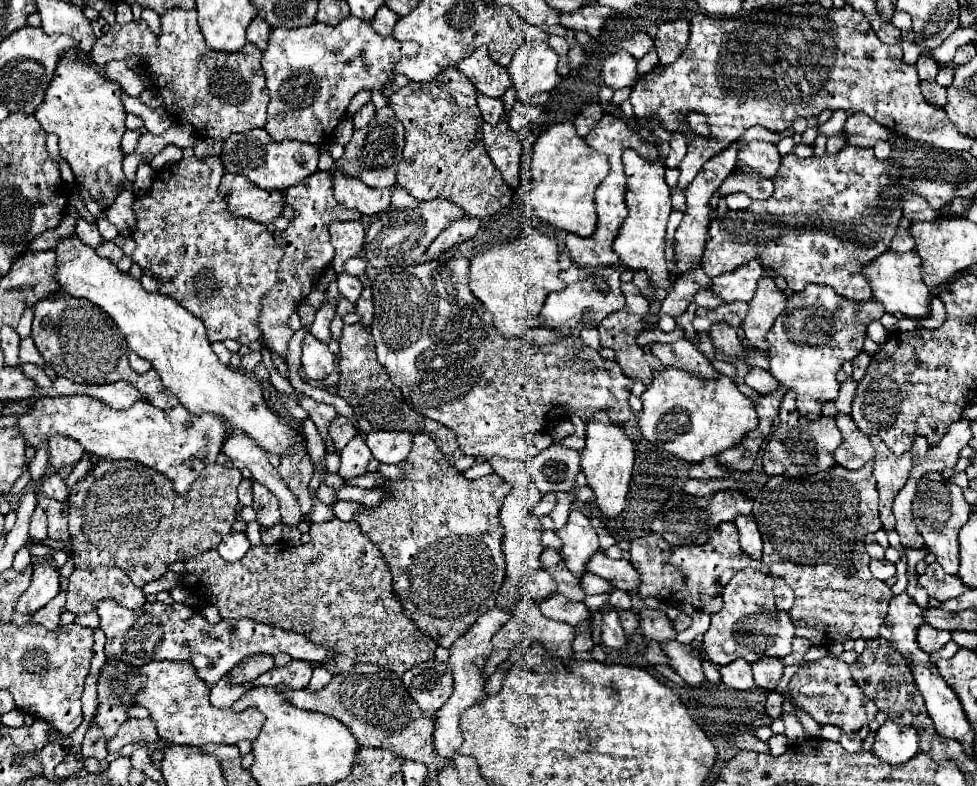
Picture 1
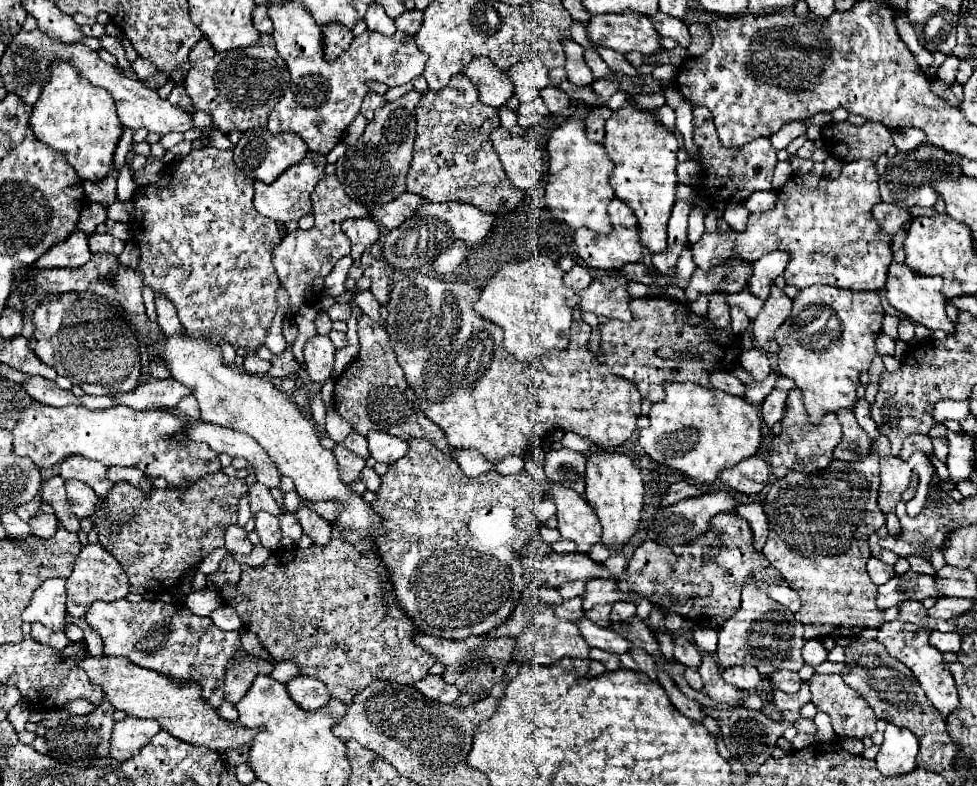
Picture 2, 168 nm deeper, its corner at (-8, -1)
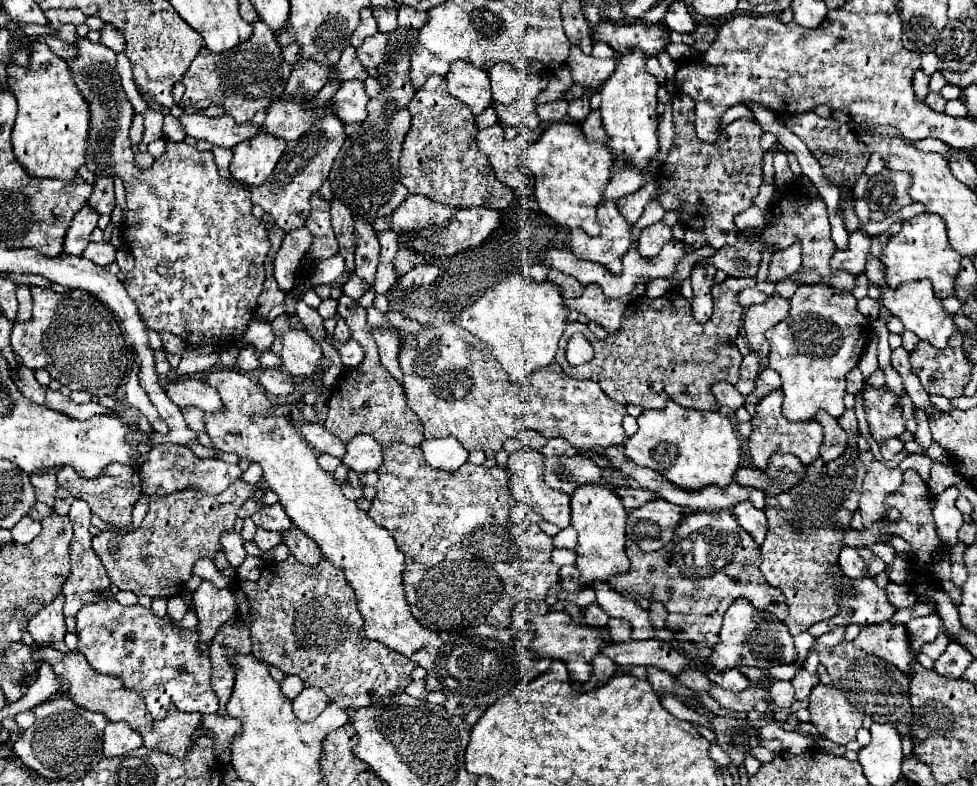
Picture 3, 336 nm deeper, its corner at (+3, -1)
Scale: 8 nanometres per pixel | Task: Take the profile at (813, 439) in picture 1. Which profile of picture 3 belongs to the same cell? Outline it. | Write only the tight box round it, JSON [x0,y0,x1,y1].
[747,389,823,469]

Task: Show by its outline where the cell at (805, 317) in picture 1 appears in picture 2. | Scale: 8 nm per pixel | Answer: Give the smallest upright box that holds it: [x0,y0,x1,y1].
[776,285,884,423]

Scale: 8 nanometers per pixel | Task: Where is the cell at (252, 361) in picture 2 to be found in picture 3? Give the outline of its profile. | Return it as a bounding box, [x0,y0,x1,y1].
[237,345,259,373]

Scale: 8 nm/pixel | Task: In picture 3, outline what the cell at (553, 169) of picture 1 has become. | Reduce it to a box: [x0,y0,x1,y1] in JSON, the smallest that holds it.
[525,123,611,235]

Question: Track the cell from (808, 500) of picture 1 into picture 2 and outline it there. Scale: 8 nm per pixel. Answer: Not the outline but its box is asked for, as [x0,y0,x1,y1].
[762,447,886,639]

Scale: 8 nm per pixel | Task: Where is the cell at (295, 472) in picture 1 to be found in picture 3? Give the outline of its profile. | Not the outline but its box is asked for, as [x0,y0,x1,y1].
[283,527,321,565]

